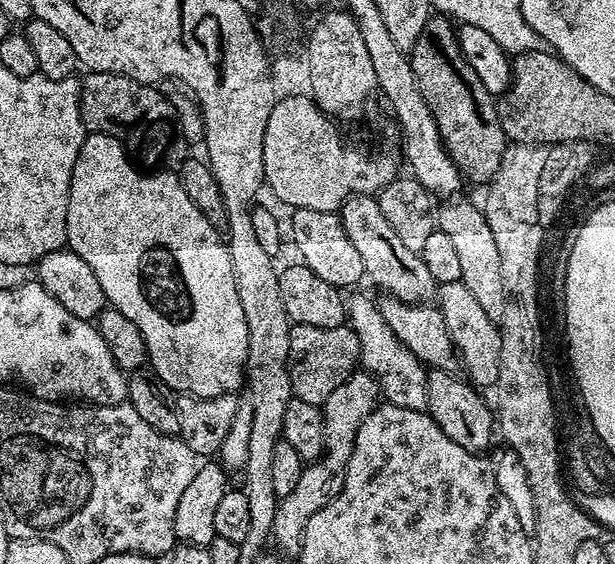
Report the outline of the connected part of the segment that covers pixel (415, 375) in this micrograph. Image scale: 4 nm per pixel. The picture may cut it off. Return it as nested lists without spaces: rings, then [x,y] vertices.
[[[349,295],[346,300],[346,320],[354,330],[354,334],[358,334],[360,364],[379,381],[380,391],[387,403],[394,406],[406,406],[406,410],[427,412],[426,378],[429,369],[425,361],[419,360],[400,341],[400,337],[381,314],[379,303],[375,299],[372,301],[368,296],[351,296]]]

